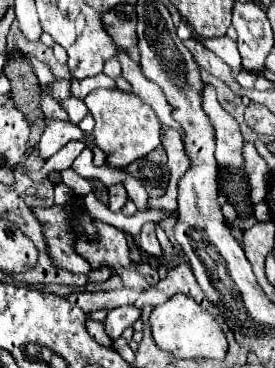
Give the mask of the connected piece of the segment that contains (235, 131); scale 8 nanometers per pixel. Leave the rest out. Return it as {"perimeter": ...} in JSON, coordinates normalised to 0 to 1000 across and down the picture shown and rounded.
{"perimeter":[[[771,231],[742,236],[742,302],[771,323],[778,351],[785,351],[785,438],[800,454],[822,459],[887,459],[880,438],[880,361],[865,345],[865,329],[822,307],[793,269],[785,269],[785,242]]]}

